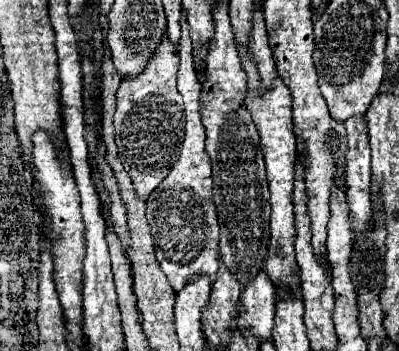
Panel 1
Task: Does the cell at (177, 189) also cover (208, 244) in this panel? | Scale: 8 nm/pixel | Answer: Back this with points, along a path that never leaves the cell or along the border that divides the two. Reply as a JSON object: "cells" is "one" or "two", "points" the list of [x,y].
{"cells":"one","points":[[177,203],[208,233]]}

